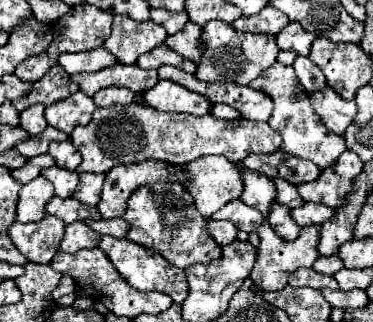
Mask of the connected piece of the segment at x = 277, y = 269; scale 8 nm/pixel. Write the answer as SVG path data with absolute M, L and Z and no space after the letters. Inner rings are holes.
M265 219L263 225L257 229L257 235L261 239L259 247L257 247L257 261L255 267L251 271L251 279L253 283L261 289L261 291L281 291L287 287L287 277L299 269L299 267L311 267L315 263L315 259L319 257L317 253L317 243L319 243L319 229L321 227L305 227L299 235L299 239L295 241L285 241L281 239L269 225Z

